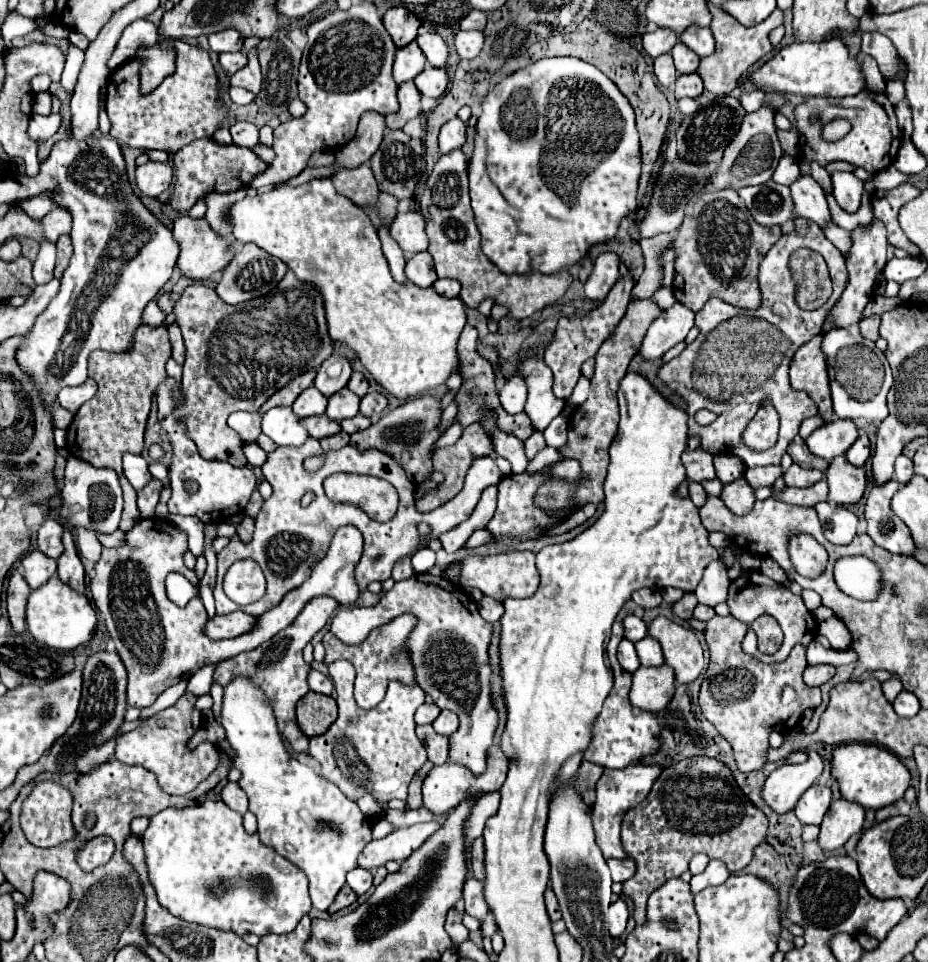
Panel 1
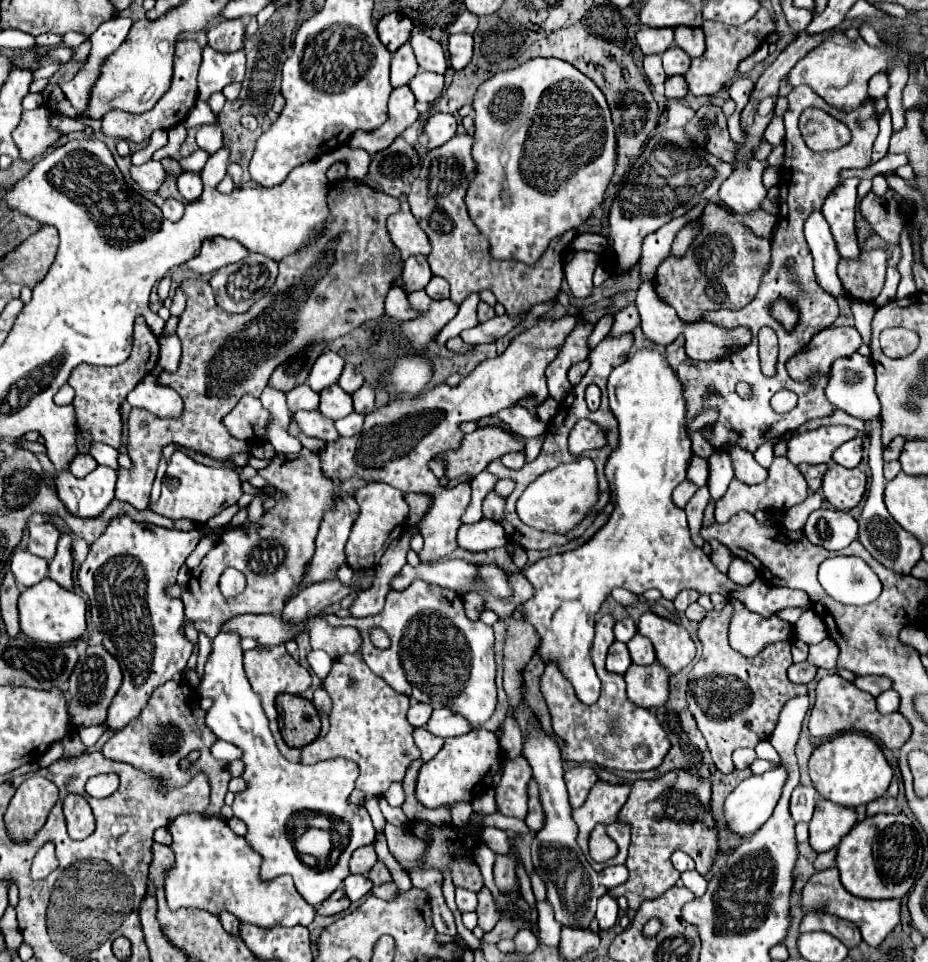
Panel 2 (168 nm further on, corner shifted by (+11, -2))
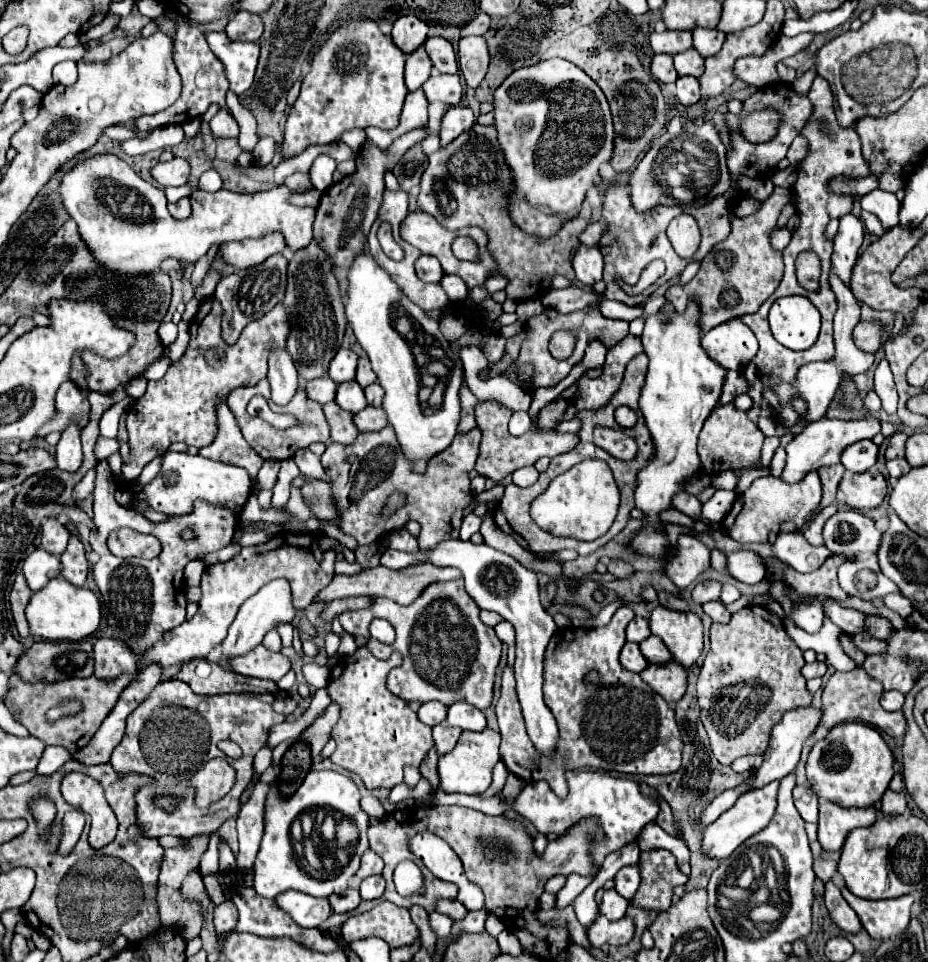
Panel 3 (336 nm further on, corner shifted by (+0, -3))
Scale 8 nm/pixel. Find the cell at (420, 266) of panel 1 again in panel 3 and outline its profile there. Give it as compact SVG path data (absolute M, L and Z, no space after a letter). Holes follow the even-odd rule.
M420 255L416 261L416 275L426 283L440 283L440 279L444 277L444 271L436 257Z

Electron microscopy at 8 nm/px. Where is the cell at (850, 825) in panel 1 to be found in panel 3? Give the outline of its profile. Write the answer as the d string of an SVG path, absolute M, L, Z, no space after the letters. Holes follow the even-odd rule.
M820 801L818 841L826 851L840 851L846 835L856 827L868 827L876 821L876 807L844 809L840 805Z

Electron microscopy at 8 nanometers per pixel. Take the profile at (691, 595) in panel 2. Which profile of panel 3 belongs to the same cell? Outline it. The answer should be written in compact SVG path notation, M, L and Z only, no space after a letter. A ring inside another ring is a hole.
M702 581L702 583L696 583L696 587L692 591L692 599L696 603L718 601L720 599L720 589L722 589L722 583L718 583L718 581Z

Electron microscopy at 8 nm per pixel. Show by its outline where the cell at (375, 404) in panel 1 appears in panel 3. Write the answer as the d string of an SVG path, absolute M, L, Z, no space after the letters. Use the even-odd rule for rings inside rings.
M372 383L366 387L366 399L370 405L380 407L382 405L382 397L384 397L384 389L378 383Z

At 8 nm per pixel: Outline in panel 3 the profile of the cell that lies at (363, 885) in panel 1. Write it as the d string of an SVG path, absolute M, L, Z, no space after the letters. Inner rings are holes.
M372 875L360 883L360 895L362 899L380 899L384 895L386 881L382 875Z

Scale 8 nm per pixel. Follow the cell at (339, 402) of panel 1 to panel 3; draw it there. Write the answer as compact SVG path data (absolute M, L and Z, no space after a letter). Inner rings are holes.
M346 381L344 385L338 385L334 401L350 413L358 413L360 409L364 409L368 405L366 397L364 397L364 389L356 381Z

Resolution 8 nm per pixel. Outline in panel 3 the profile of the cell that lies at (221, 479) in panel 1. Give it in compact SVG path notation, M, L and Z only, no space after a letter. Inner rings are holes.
M168 451L162 457L160 473L148 485L138 489L134 495L138 501L144 501L154 511L160 511L166 515L190 513L192 503L196 499L204 499L212 505L224 505L224 507L240 511L244 507L244 503L248 501L248 495L250 495L250 477L244 469L222 463L222 461L204 459L200 455Z

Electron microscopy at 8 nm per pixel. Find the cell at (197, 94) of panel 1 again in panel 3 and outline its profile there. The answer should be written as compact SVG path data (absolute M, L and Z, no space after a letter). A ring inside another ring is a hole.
M176 17L174 23L176 23L176 33L172 37L172 41L174 41L174 61L176 61L176 69L182 77L182 95L176 101L176 105L170 105L164 111L154 113L154 115L138 117L136 125L138 125L138 131L142 131L142 133L150 133L156 127L182 125L186 121L192 121L194 117L202 117L212 103L220 105L222 109L226 109L230 113L230 109L224 101L224 95L230 87L228 79L224 79L224 65L220 63L220 59L214 57L214 53L210 51L208 43L204 39L204 33L198 27L190 25L188 17Z

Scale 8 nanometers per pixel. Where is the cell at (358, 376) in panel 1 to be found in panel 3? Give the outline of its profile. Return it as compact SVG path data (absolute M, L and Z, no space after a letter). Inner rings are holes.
M360 357L360 359L358 359L358 373L356 373L356 381L358 381L362 387L368 387L370 383L376 383L376 373L372 371L368 357Z

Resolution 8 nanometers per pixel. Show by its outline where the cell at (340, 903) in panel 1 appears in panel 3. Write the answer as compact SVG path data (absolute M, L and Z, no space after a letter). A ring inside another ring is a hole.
M348 887L344 893L338 893L338 895L328 897L328 901L330 901L330 905L332 905L332 909L336 913L348 913L348 911L352 911L352 909L358 907L360 893L358 893L358 889L350 889Z

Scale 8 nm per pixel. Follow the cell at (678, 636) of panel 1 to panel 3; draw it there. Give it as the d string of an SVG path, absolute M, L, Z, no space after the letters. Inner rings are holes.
M658 605L650 615L650 629L684 667L690 667L700 657L702 619L694 611L674 611Z

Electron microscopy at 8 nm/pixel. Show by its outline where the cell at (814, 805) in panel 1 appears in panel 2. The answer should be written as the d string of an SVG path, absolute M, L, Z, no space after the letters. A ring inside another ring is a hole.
M797 786L791 794L791 818L795 822L809 822L813 816L817 790L813 786Z

